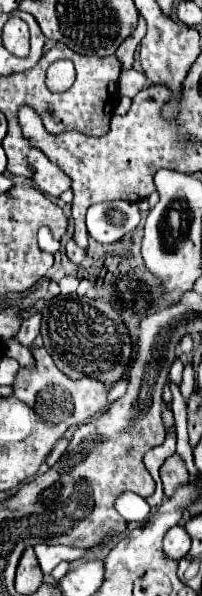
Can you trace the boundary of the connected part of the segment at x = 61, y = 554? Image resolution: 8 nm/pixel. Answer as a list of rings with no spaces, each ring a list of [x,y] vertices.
[[[35,545],[35,553],[41,565],[41,571],[49,575],[61,561],[77,561],[83,559],[89,549],[71,549],[65,545]]]

